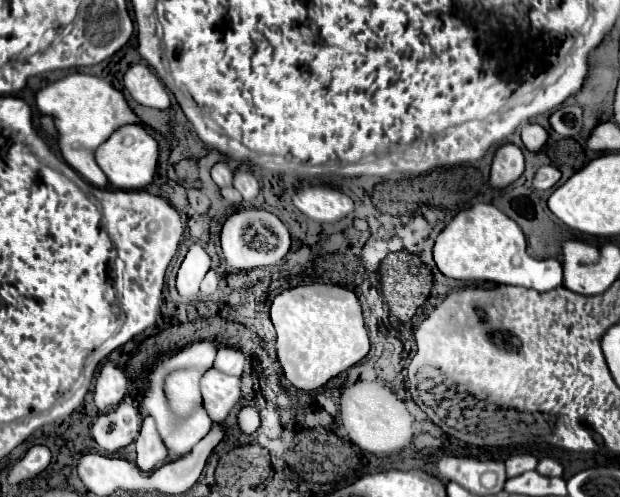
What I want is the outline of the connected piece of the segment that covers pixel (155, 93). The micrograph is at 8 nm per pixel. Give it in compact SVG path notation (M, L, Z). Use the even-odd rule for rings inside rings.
M136 64L128 68L124 76L124 88L142 106L166 110L170 108L170 96L160 78L146 64Z

